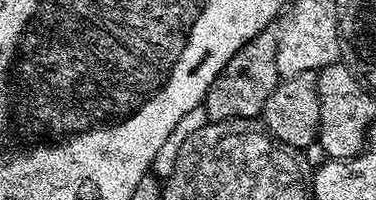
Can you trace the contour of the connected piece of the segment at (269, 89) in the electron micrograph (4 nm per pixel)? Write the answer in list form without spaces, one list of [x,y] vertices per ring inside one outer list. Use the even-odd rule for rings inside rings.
[[[270,27],[255,35],[255,39],[247,42],[223,67],[223,71],[211,83],[203,106],[210,121],[230,121],[240,117],[254,119],[262,116],[267,99],[276,91],[279,78],[277,76],[277,52],[279,39],[277,29]]]

